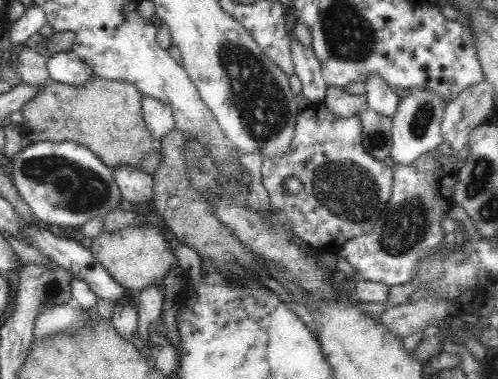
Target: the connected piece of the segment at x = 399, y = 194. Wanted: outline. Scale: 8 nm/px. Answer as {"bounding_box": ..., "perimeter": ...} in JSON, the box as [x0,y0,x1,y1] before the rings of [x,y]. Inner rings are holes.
{"bounding_box":[337,148,464,287],"perimeter":[[[436,148],[417,160],[410,167],[392,165],[394,173],[392,195],[378,223],[372,228],[371,233],[348,241],[337,254],[338,258],[346,260],[356,269],[356,277],[382,283],[388,287],[410,282],[414,277],[414,265],[418,263],[418,259],[432,254],[446,236],[440,221],[450,209],[453,186],[456,184],[457,175],[464,161],[455,163],[451,156],[441,157]]]}

